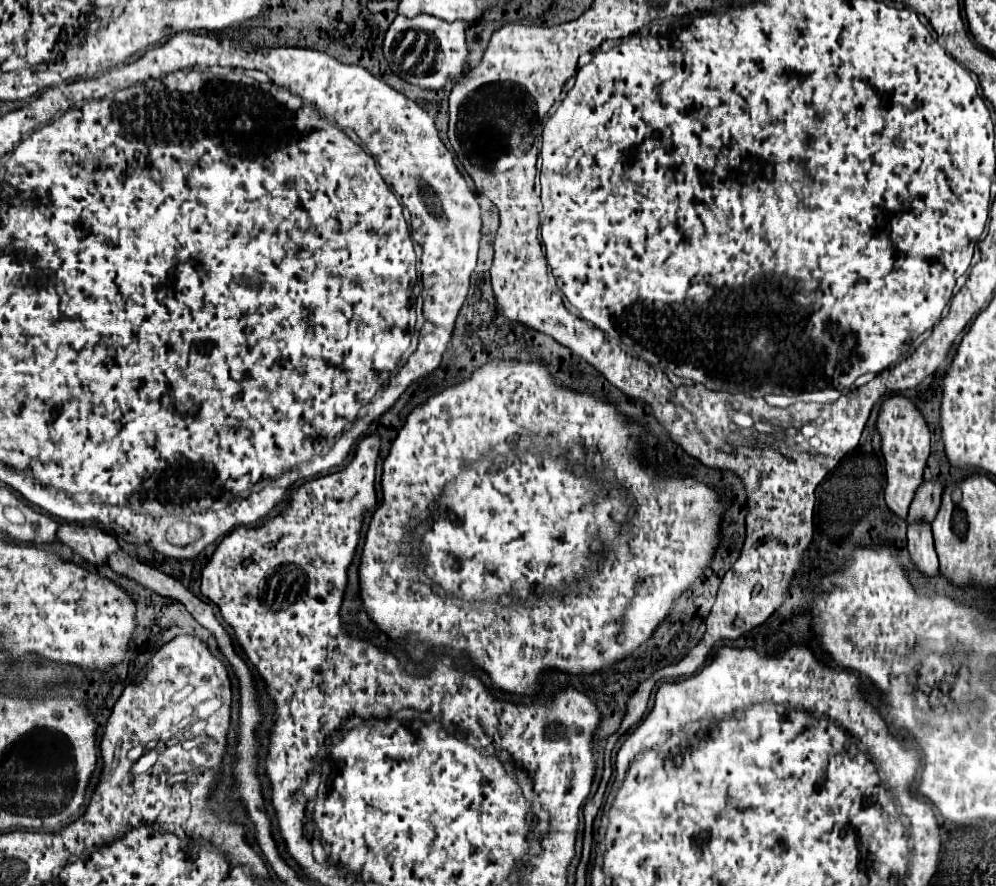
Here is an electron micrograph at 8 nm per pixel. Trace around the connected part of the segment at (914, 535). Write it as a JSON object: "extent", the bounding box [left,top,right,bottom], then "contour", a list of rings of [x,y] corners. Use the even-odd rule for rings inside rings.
{"extent":[907,519,939,575],"contour":[[[919,519],[919,521],[913,521],[907,525],[907,549],[909,549],[911,561],[919,567],[919,571],[923,571],[927,575],[939,573],[931,525],[925,519]]]}

